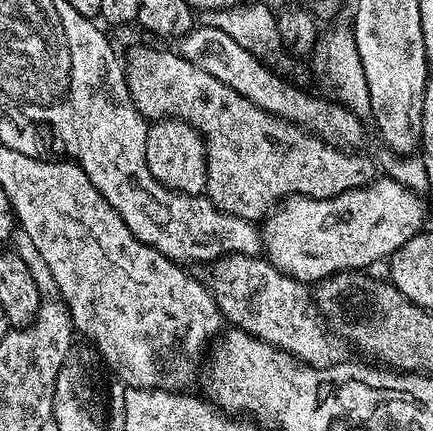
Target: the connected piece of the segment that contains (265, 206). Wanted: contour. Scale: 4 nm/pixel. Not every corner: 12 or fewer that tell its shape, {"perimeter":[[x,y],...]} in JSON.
{"perimeter":[[136,47],[138,113],[204,139],[206,197],[260,221],[372,163],[254,105],[179,53]]}

